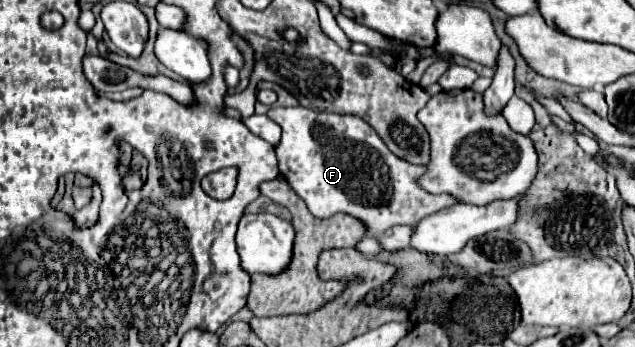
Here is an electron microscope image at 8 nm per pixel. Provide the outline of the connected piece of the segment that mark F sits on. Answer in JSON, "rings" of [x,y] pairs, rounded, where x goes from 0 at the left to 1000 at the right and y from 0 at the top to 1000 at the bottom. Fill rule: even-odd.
{"rings":[[[428,308],[419,331],[444,366],[444,401],[435,418],[441,499],[450,510],[463,556],[479,573],[485,608],[494,625],[523,625],[529,614],[545,614],[567,631],[573,654],[580,654],[580,683],[595,683],[614,654],[658,643],[668,620],[687,614],[718,585],[709,562],[677,562],[658,539],[652,516],[668,499],[668,481],[649,476],[614,441],[592,378],[561,331],[529,331],[479,308]]]}

